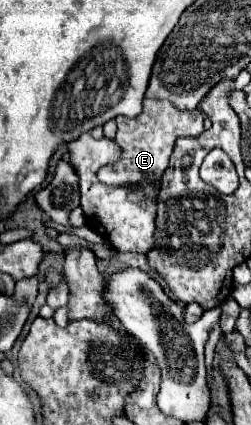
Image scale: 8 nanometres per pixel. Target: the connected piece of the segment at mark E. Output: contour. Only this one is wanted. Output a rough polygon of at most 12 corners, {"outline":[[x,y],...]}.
{"outline":[[143,101],[119,115],[121,159],[99,169],[109,187],[159,185],[175,141],[205,130],[198,109]]}

